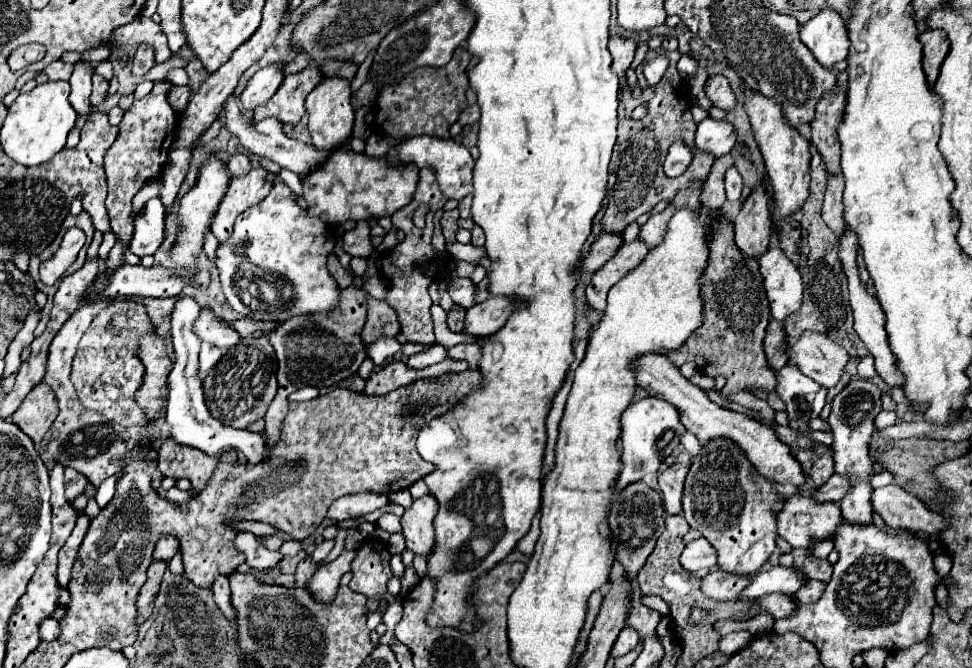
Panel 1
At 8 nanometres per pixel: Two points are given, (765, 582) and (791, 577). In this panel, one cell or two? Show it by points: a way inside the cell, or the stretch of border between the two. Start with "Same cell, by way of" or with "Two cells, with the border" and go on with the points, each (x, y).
Same cell, by way of (787, 584)

